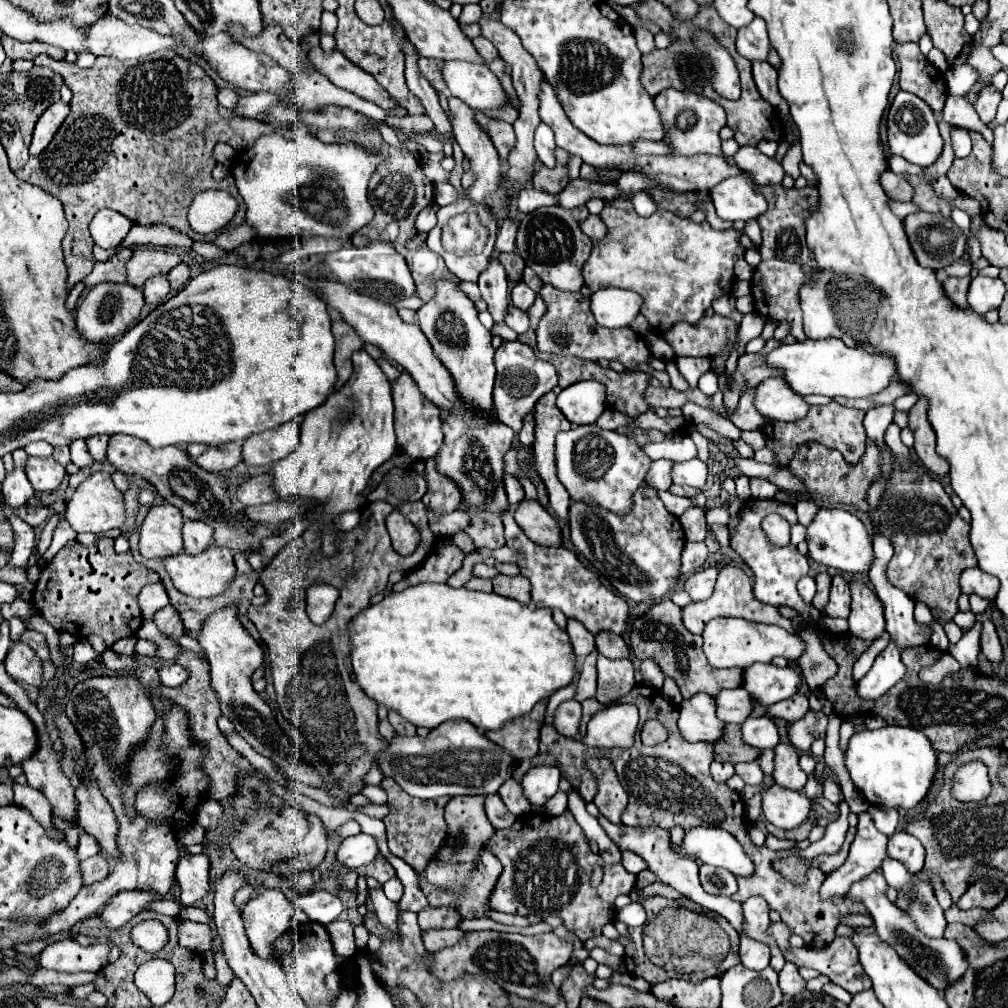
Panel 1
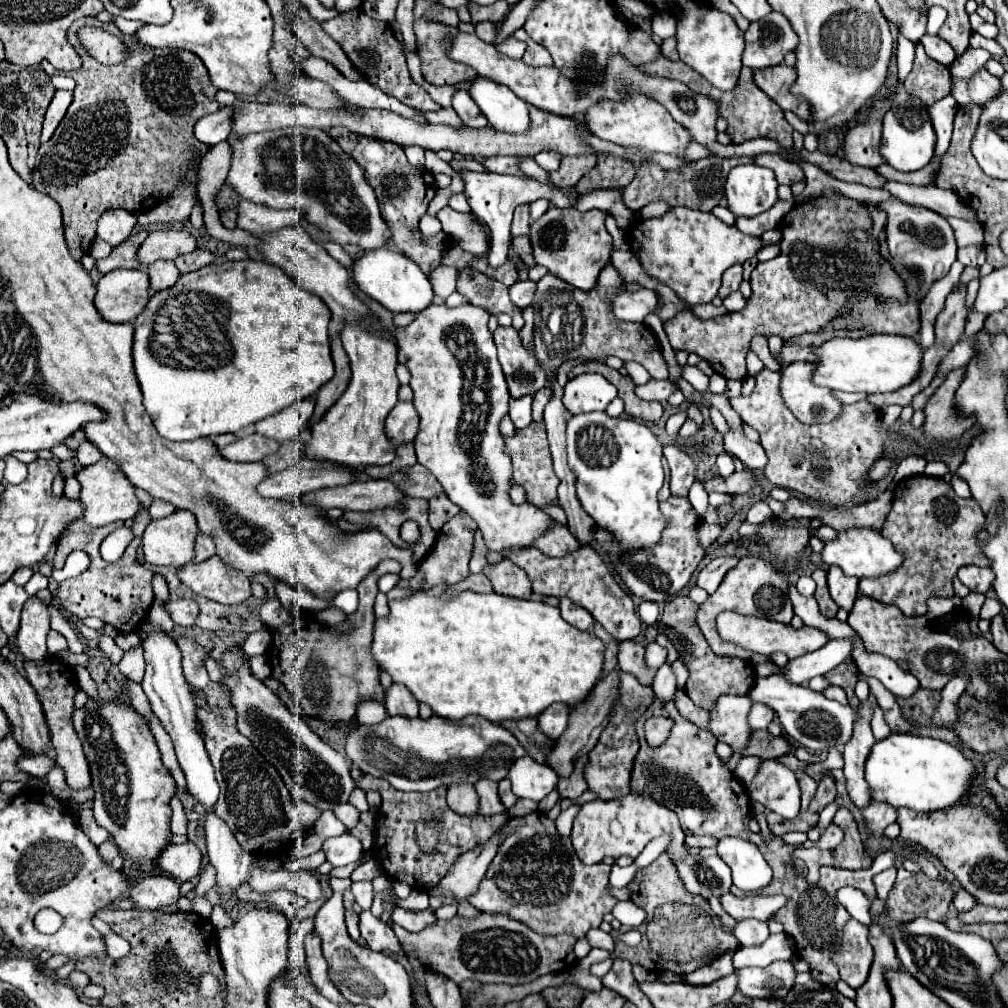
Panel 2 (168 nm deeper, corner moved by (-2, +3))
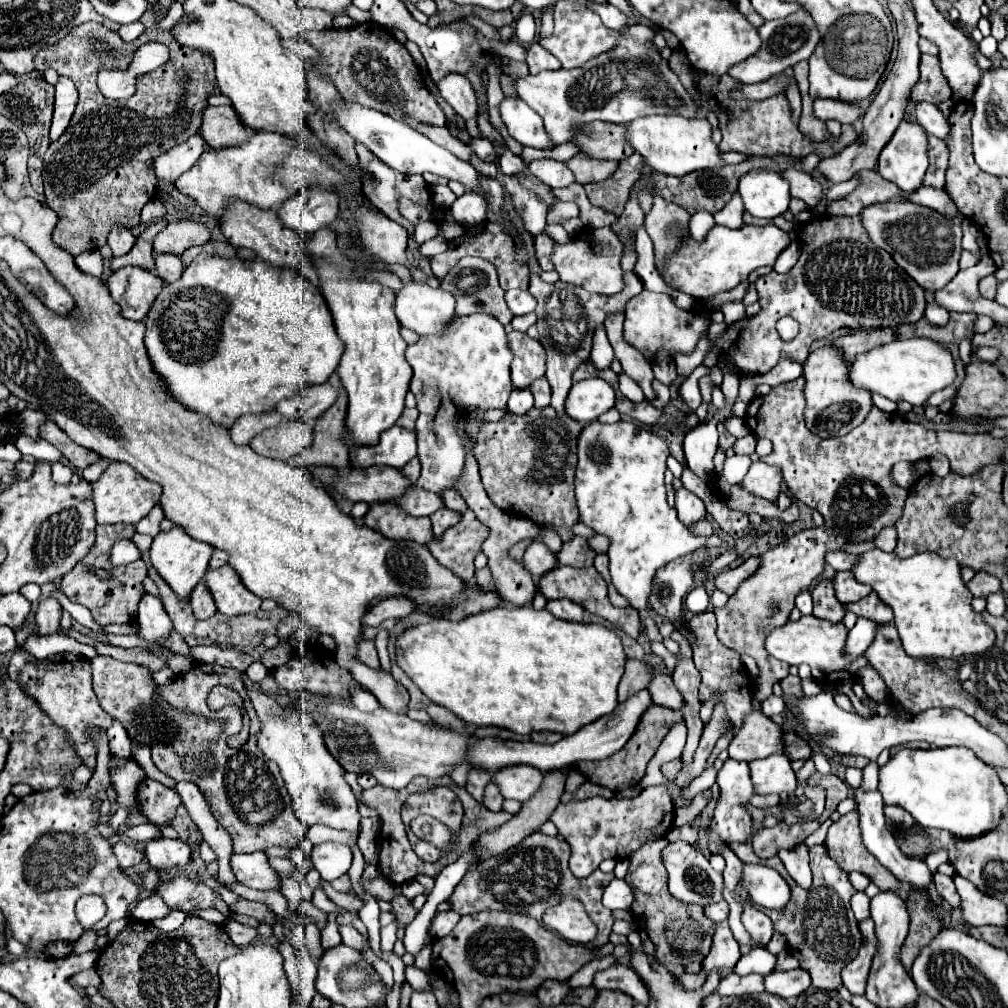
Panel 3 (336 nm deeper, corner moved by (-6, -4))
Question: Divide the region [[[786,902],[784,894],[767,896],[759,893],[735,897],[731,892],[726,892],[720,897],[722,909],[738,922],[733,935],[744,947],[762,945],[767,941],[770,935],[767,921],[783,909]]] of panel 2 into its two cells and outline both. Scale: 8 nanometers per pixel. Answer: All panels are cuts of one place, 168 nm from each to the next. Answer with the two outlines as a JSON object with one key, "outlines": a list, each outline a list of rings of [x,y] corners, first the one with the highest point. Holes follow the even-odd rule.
{"outlines":[[[[726,892],[720,897],[722,909],[737,922],[745,919],[769,921],[779,909],[786,906],[786,902],[784,894],[767,896],[759,893],[735,897],[731,892]]],[[[755,919],[739,921],[733,932],[740,945],[744,947],[762,945],[770,935],[768,922]]]]}

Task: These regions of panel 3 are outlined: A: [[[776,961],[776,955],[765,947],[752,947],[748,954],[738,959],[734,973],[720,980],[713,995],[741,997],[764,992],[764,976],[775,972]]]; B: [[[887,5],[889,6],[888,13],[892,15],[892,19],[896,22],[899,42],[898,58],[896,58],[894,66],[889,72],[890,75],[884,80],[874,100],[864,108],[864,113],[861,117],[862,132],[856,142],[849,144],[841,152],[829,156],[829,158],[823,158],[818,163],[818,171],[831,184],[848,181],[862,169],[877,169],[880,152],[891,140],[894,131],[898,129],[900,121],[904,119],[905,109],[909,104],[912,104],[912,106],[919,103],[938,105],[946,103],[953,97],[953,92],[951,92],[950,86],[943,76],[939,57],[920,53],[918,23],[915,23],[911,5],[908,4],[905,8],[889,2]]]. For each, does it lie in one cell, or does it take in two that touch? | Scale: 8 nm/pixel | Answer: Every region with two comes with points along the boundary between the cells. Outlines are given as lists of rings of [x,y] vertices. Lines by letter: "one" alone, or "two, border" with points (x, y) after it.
A: two, border (734, 973), (739, 975), (760, 973), (763, 976)
B: two, border (921, 54), (918, 64), (919, 77), (910, 90), (910, 103)

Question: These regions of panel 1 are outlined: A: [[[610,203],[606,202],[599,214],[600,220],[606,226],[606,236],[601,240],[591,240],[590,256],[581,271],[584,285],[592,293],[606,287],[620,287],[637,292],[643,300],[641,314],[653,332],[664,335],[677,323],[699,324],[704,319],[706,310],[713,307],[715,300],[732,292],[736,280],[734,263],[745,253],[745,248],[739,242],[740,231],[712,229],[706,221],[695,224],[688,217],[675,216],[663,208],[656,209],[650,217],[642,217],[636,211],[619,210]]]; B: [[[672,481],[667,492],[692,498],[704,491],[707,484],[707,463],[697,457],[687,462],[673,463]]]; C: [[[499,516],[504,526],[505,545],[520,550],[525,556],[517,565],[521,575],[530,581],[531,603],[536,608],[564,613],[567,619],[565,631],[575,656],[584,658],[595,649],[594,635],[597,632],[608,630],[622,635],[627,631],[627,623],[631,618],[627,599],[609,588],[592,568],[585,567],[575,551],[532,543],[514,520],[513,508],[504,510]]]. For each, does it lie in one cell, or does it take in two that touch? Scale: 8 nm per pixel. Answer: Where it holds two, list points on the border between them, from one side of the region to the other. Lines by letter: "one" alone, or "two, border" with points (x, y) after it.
A: one
B: two, border (673, 483), (696, 487), (701, 491)
C: two, border (567, 619), (576, 619), (594, 633)

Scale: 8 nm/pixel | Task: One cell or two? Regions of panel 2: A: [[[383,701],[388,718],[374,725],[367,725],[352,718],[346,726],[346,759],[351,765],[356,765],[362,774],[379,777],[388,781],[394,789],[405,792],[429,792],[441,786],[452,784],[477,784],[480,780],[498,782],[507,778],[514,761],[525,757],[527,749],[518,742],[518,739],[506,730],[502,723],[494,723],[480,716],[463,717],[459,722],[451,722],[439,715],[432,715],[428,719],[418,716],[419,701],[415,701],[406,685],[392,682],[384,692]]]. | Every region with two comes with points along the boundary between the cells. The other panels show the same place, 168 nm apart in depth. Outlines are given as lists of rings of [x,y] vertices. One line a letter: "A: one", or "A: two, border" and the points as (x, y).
A: two, border (389, 716), (404, 716), (418, 717)

